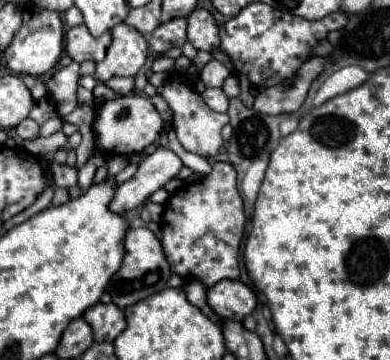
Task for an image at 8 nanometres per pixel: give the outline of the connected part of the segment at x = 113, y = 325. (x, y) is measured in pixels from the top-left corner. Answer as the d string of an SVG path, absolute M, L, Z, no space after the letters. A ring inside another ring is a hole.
M98 302L84 312L84 320L90 324L94 332L94 342L114 342L114 338L126 328L126 318L116 304Z

